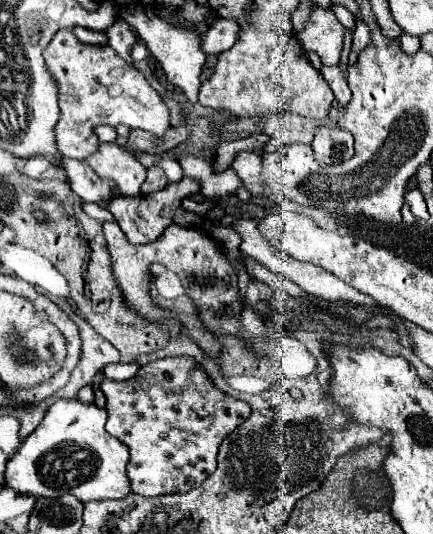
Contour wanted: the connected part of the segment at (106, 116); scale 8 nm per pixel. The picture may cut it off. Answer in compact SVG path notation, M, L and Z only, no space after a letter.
M60 29L48 47L44 49L44 61L50 71L50 75L56 79L58 85L58 103L60 103L60 121L54 127L56 133L56 149L70 159L84 160L94 153L94 127L98 125L132 125L134 129L144 129L152 135L164 135L164 131L170 127L168 121L168 109L162 101L162 97L156 93L156 89L150 87L150 83L144 79L144 75L124 65L116 51L110 45L98 47L98 45L86 45L80 43L78 37L70 29Z

